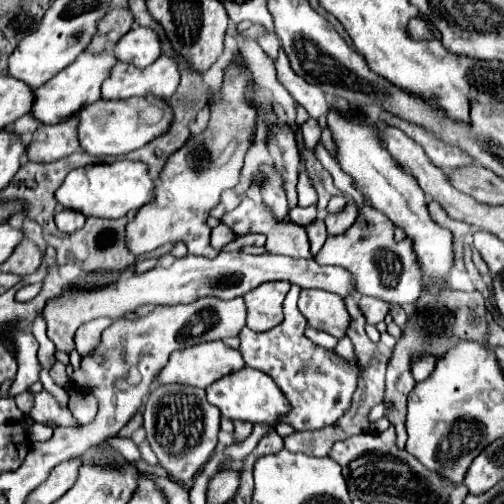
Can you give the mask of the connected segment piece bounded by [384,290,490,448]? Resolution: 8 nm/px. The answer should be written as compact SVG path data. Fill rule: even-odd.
M438 290L438 292L426 292L416 308L416 312L408 318L406 328L402 332L402 338L398 340L392 358L388 362L388 374L386 374L386 418L394 424L396 428L396 444L398 448L404 448L406 444L406 398L410 390L414 388L414 380L410 374L410 358L418 356L422 352L430 352L436 358L458 338L466 340L478 340L478 342L488 342L490 338L490 328L488 328L488 310L486 310L486 300L480 292L454 292L454 290ZM388 402L394 404L394 410L388 412Z

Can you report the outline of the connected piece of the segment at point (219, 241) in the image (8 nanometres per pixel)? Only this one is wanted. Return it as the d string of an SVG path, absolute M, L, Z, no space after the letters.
M218 224L214 230L212 230L212 246L216 250L222 250L226 244L234 242L236 238L240 238L238 234L234 234L226 224Z

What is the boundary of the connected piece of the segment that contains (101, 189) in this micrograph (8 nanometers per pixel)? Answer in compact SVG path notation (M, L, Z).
M118 160L118 162L104 162L104 164L90 164L84 168L72 170L62 186L56 190L56 202L62 208L74 208L74 210L62 210L56 214L56 228L60 232L76 232L82 228L86 216L100 216L100 218L122 218L132 208L140 208L152 200L154 182L148 176L148 168L142 162L132 160Z

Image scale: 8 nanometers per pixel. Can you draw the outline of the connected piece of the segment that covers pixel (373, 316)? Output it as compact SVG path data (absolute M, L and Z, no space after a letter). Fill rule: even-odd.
M362 296L358 302L360 310L364 312L368 324L378 324L386 318L386 314L392 310L390 304L384 304L384 300L376 300L372 296Z

